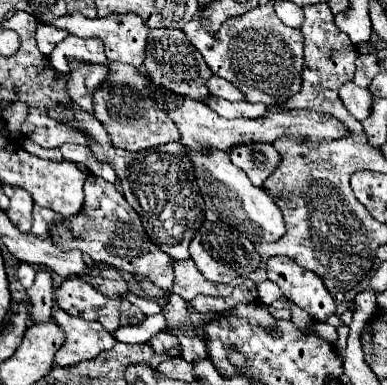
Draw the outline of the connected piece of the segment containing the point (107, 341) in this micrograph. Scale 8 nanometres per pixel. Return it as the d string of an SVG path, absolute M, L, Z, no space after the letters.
M61 308L53 310L51 318L65 330L67 338L61 350L55 354L57 366L73 366L109 350L117 344L111 332L107 332L99 322L87 322L83 318L65 314Z

